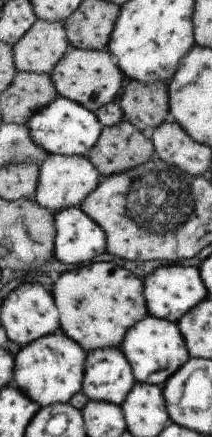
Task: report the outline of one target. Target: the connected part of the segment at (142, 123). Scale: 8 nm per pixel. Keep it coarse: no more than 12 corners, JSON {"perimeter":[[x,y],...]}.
{"perimeter":[[131,80],[118,105],[124,120],[148,133],[165,122],[165,82]]}

